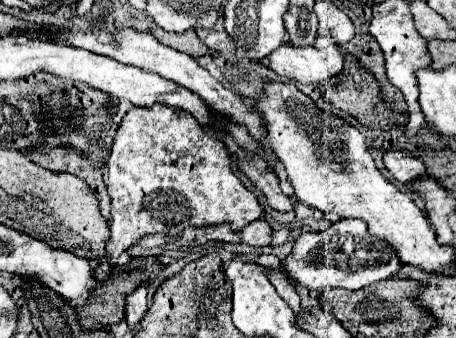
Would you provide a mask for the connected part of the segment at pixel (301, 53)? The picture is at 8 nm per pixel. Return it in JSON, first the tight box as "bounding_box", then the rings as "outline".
{"bounding_box":[266,38,344,84],"outline":[[[328,38],[328,46],[322,48],[294,48],[284,42],[266,56],[266,62],[268,68],[290,80],[298,80],[302,84],[322,84],[342,70],[344,60],[336,42]]]}

